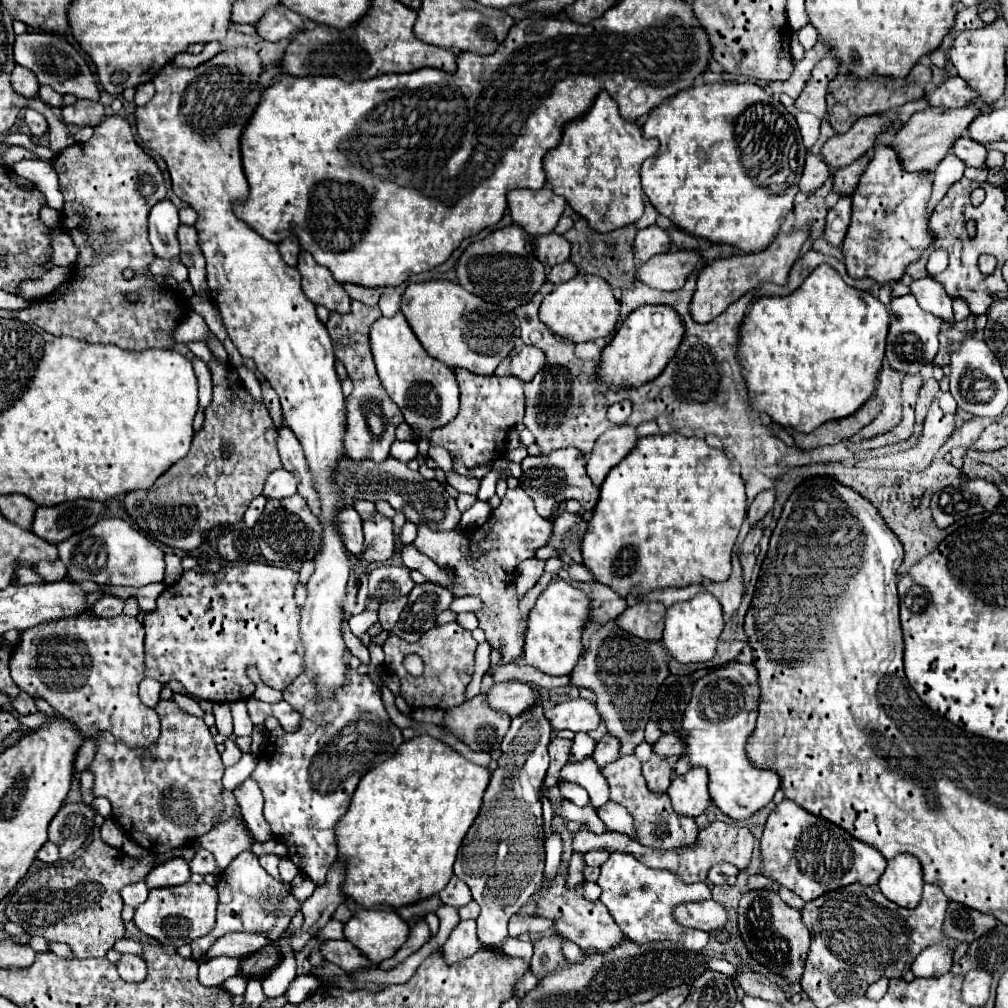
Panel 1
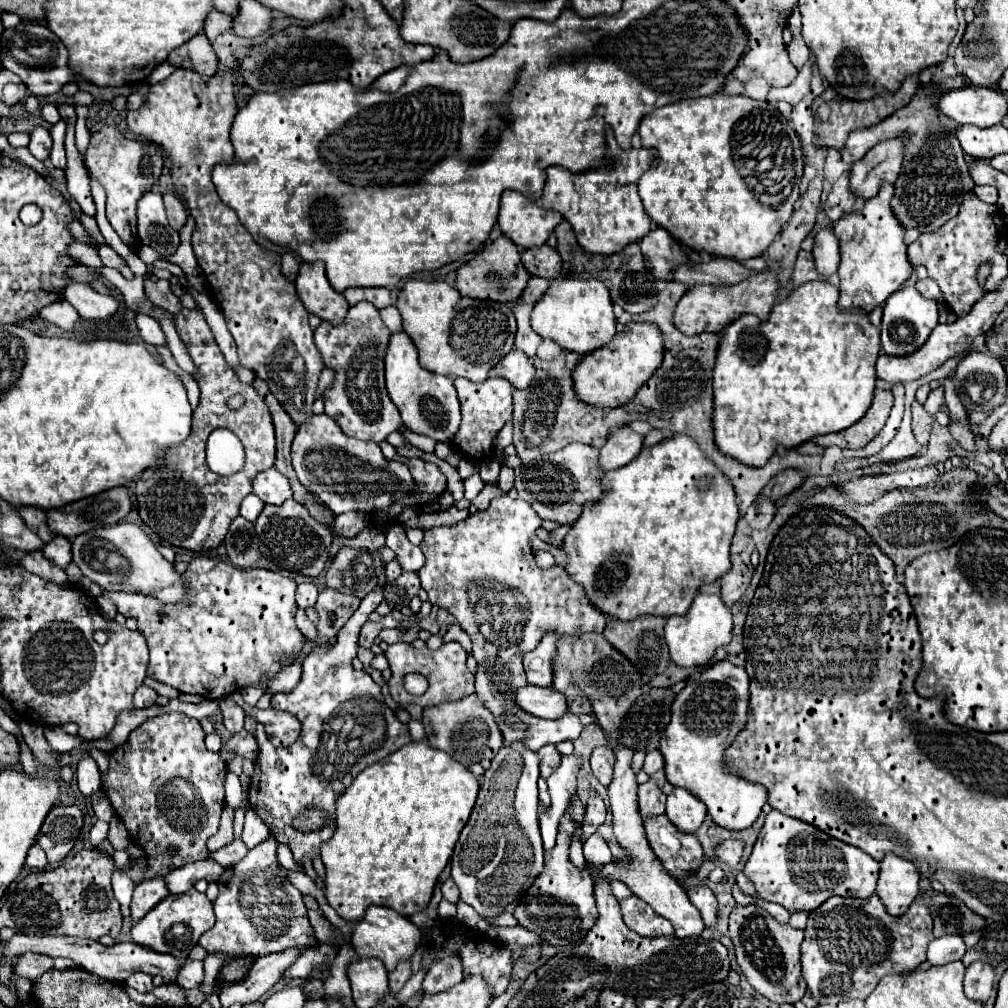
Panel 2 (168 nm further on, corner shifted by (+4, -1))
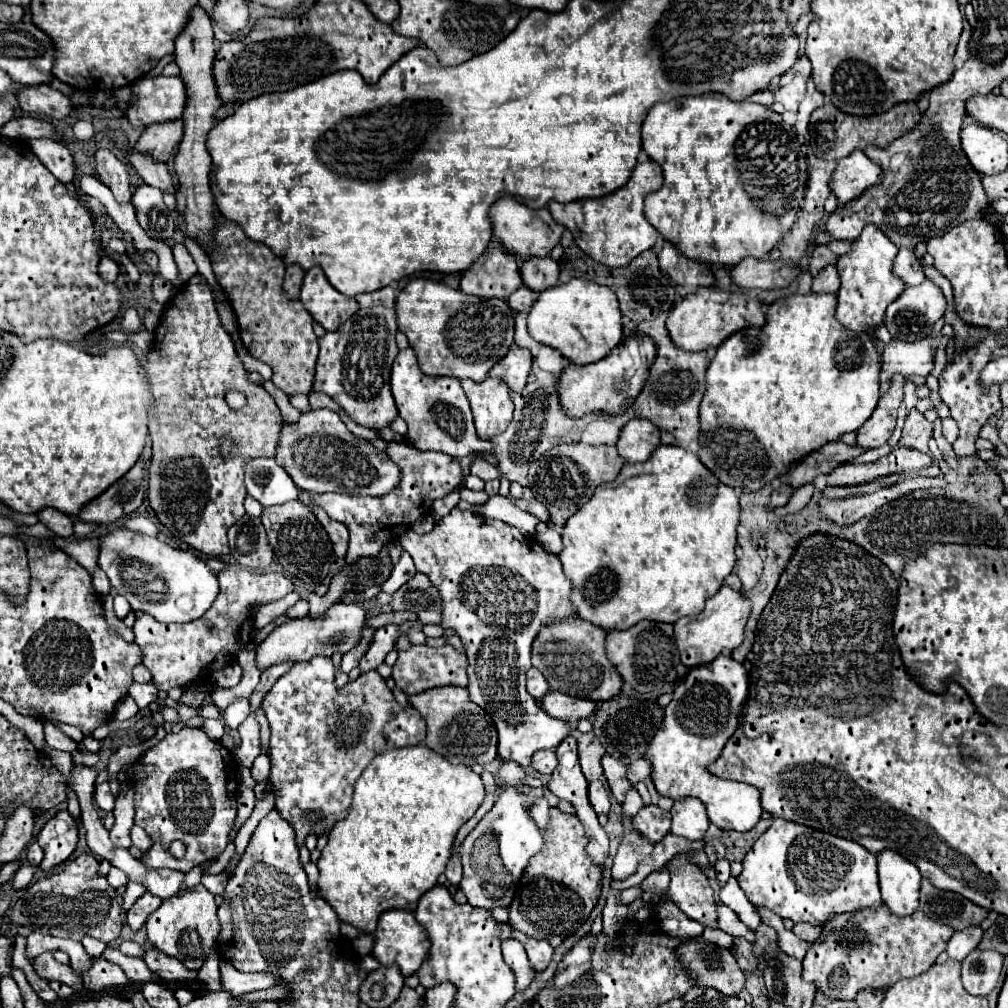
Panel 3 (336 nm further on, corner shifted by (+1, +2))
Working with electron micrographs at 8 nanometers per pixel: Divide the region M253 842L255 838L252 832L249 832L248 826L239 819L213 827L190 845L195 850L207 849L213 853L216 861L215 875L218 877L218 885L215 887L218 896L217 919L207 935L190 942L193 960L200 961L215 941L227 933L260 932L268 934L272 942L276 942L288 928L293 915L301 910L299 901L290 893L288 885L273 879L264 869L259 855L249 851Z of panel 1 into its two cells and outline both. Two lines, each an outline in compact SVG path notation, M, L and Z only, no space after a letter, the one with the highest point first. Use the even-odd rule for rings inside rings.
M242 819L230 820L213 827L208 833L191 844L195 850L207 849L213 853L216 861L215 875L220 876L226 867L230 865L243 851L249 850L250 844L255 842L252 832Z
M252 851L240 853L218 877L217 919L207 935L190 942L193 960L206 956L219 937L233 932L260 932L268 934L276 942L288 928L293 915L301 910L299 901L290 893L288 885L273 879L264 869L262 859Z

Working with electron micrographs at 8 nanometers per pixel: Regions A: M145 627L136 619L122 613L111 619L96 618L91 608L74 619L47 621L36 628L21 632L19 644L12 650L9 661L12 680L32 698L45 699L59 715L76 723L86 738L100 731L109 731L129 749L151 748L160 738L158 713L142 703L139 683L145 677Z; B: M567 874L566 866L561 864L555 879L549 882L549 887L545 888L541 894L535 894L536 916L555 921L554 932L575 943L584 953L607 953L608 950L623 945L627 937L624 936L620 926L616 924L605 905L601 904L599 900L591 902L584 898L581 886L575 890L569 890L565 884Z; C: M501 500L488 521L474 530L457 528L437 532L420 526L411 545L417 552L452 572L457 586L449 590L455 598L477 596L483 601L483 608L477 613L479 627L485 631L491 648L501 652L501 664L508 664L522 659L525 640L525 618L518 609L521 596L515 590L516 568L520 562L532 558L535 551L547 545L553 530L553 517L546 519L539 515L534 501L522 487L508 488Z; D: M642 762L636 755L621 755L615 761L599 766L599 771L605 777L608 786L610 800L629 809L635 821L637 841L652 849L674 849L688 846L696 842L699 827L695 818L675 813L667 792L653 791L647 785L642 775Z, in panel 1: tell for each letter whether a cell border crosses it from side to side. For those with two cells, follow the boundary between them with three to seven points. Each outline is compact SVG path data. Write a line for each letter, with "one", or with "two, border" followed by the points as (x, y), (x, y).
A: one
B: one
C: one
D: one

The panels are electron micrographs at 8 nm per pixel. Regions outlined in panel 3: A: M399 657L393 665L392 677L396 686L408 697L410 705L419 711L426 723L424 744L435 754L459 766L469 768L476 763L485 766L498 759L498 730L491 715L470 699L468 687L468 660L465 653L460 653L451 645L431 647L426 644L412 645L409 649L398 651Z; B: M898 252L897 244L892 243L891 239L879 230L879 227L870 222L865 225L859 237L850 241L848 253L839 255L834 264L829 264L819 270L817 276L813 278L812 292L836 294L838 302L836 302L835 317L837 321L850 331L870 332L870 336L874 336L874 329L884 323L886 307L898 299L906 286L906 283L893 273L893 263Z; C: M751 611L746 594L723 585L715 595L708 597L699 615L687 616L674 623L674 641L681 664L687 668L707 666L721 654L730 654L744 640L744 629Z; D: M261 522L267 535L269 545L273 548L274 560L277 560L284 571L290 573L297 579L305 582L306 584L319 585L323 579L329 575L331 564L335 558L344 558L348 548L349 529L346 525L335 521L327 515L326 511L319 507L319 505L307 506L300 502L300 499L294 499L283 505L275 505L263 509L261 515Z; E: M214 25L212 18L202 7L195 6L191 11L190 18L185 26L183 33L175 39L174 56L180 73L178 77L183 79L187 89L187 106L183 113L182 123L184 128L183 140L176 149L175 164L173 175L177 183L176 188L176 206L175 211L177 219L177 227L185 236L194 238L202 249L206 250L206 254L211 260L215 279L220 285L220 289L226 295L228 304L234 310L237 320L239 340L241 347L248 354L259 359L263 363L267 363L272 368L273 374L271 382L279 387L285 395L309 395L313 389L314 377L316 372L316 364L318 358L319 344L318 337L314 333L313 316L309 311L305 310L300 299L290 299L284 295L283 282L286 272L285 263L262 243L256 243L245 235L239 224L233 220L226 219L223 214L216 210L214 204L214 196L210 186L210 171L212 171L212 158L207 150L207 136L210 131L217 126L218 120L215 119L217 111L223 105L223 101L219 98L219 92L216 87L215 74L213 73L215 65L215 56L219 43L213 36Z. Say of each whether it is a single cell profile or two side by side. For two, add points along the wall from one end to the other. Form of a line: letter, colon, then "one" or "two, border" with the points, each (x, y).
A: two, border (466, 688), (454, 685), (437, 686), (411, 694), (408, 697)
B: two, border (836, 263), (840, 281), (836, 293)
C: one
D: two, border (310, 506), (312, 514), (326, 532), (332, 544), (333, 554), (336, 557)
E: two, border (216, 210), (213, 213), (210, 243), (206, 249)

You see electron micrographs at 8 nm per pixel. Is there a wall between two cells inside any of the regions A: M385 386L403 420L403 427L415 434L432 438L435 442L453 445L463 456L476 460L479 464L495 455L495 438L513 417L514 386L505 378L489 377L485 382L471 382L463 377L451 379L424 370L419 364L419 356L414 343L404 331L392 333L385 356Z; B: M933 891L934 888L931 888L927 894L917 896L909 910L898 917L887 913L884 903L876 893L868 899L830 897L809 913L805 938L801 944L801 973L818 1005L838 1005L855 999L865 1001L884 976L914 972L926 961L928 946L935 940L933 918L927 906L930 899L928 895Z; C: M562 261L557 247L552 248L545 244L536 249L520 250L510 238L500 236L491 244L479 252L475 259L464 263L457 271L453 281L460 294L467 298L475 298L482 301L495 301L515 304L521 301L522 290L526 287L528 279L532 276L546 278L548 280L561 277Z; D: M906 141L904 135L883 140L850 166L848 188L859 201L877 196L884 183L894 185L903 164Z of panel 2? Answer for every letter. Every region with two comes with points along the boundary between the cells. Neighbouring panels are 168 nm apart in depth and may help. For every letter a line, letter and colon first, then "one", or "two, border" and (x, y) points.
A: two, border (453, 379), (452, 382), (460, 404), (461, 420), (452, 443)
B: one
C: two, border (521, 250), (521, 264), (530, 276)
D: one

